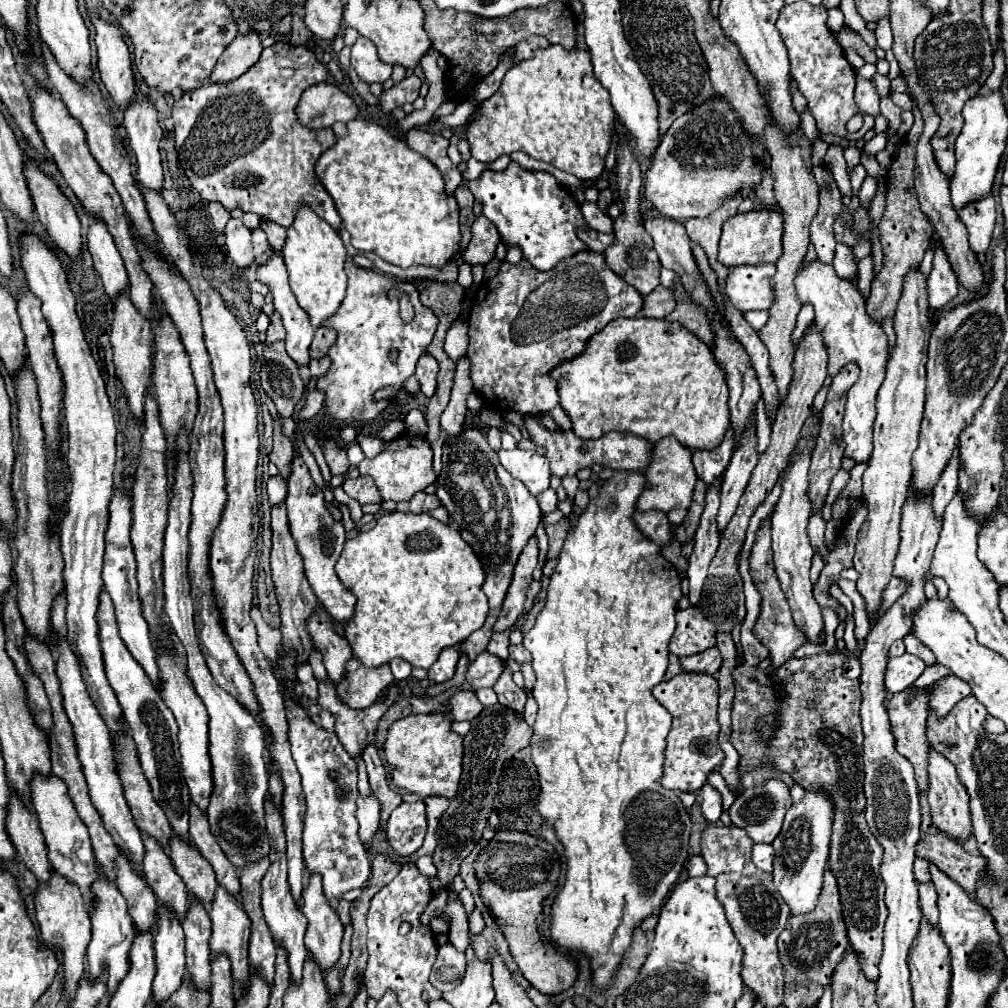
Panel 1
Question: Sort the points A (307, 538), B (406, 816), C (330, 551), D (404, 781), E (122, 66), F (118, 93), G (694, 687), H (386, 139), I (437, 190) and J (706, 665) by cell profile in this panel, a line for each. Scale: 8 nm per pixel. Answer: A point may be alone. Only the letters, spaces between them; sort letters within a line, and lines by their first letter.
A C
B
D
E F
G
H I
J

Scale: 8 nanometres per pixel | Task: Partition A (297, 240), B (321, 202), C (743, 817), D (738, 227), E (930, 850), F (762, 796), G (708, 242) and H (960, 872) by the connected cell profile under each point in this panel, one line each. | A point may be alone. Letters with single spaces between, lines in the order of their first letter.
A
B
C F
D
E H
G

